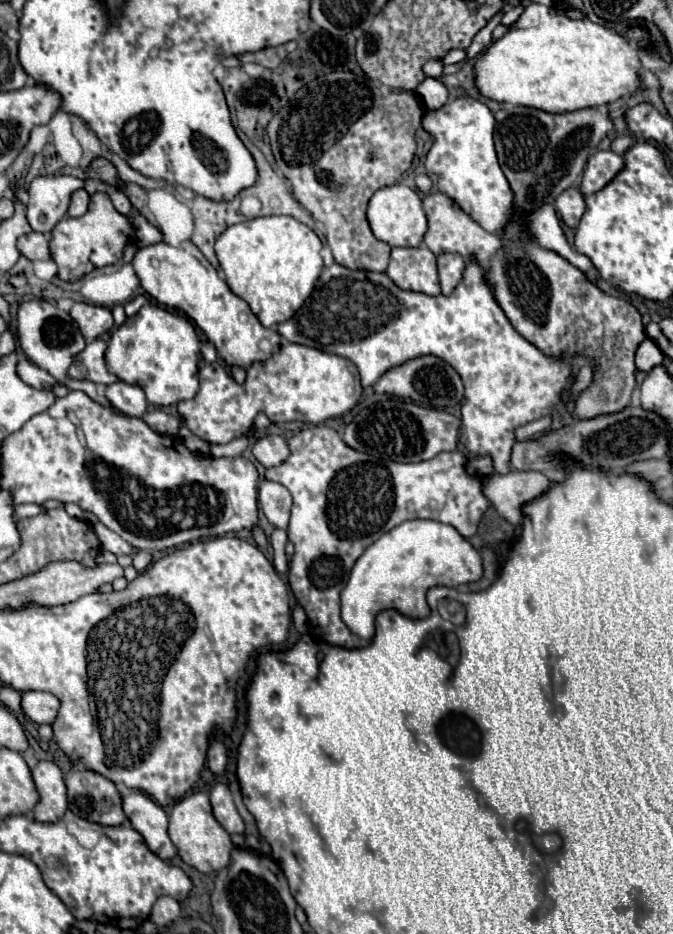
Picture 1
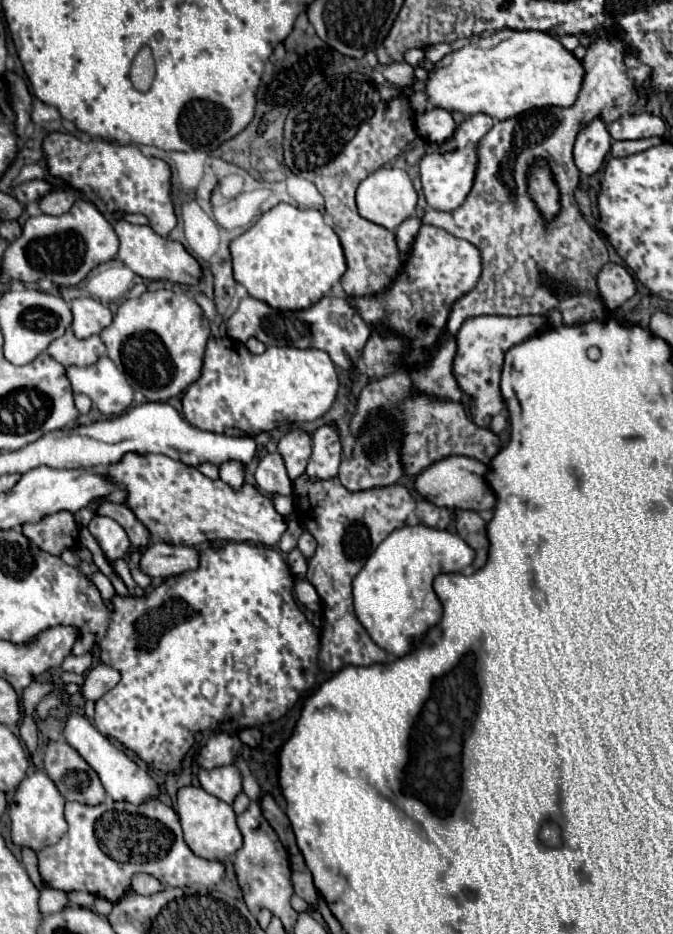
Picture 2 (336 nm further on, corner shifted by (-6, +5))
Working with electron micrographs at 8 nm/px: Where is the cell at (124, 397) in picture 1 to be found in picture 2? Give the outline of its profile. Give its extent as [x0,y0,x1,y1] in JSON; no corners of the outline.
[66,355,132,415]

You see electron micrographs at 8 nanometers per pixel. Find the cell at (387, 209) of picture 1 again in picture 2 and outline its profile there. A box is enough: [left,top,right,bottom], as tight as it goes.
[356,167,418,231]

